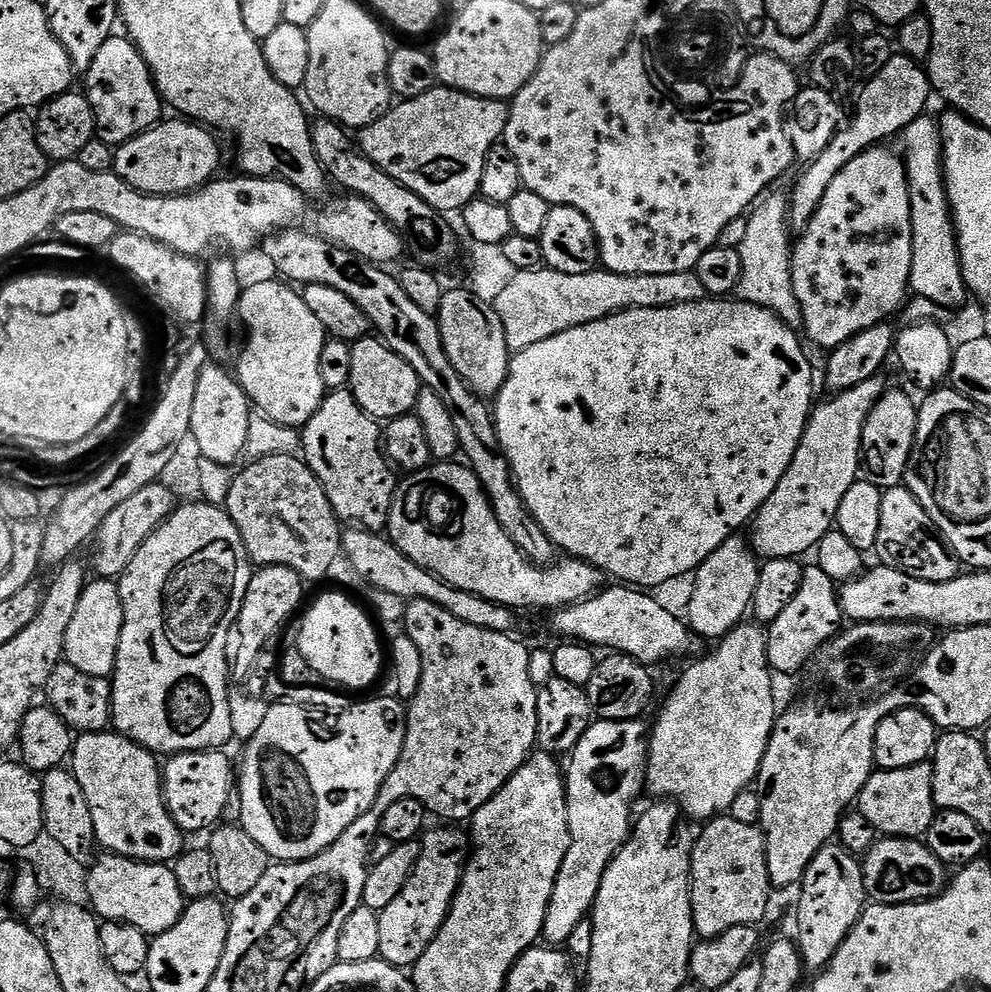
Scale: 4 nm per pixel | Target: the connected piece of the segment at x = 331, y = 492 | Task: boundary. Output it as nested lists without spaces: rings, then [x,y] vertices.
[[[348,388],[329,391],[318,410],[302,428],[302,459],[326,490],[326,498],[341,521],[365,530],[380,530],[387,525],[394,491],[393,469],[384,455],[382,428],[358,406]]]

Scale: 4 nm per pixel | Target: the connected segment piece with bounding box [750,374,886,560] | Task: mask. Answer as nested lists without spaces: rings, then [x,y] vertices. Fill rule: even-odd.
[[[874,374],[866,382],[858,382],[858,386],[843,389],[829,395],[815,405],[812,413],[808,415],[808,425],[800,439],[798,450],[778,486],[774,486],[774,494],[766,498],[766,502],[758,509],[750,521],[752,536],[750,535],[750,548],[757,557],[764,560],[774,558],[800,558],[803,552],[811,553],[827,532],[833,531],[838,506],[842,506],[842,498],[846,498],[846,490],[855,484],[862,472],[860,463],[860,443],[862,430],[866,426],[866,418],[873,405],[880,400],[886,391],[886,385],[880,381],[881,377]]]

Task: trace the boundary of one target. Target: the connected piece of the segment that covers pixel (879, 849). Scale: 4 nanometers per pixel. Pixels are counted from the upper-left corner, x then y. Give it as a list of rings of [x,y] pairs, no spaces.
[[[880,838],[868,849],[862,860],[864,869],[864,891],[869,901],[877,904],[913,904],[919,900],[931,900],[946,887],[946,865],[919,839]]]

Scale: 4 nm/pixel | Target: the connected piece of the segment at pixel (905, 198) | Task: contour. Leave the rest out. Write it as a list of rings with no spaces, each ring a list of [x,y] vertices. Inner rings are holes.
[[[888,146],[867,148],[858,158],[846,162],[842,170],[826,186],[826,190],[820,196],[820,202],[816,205],[816,211],[812,213],[803,232],[799,233],[797,242],[790,252],[790,269],[792,272],[792,293],[796,295],[796,301],[800,307],[802,332],[805,337],[809,336],[818,347],[823,350],[837,348],[842,342],[854,338],[862,330],[868,330],[870,326],[887,321],[894,312],[904,304],[904,295],[910,292],[910,266],[912,265],[912,211],[910,210],[910,194],[908,193],[908,175],[904,169],[903,159],[896,156],[888,149]]]

